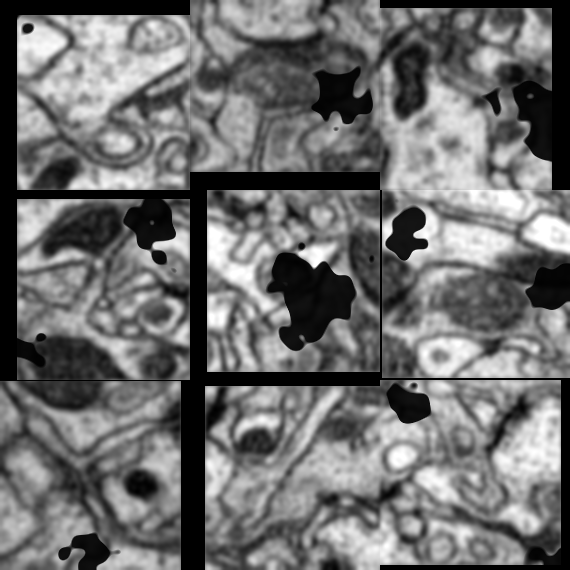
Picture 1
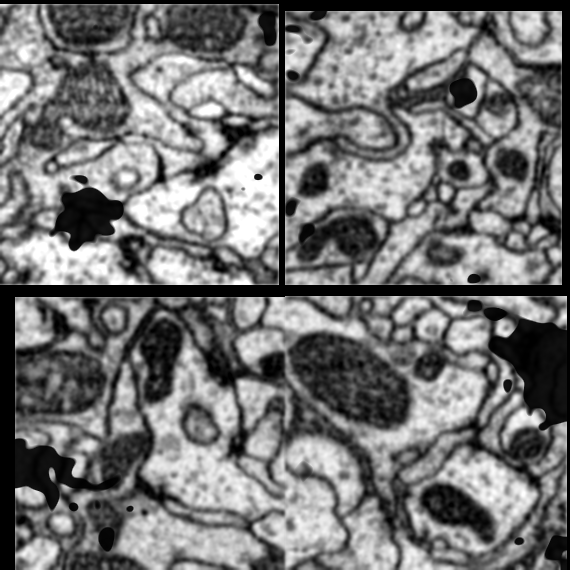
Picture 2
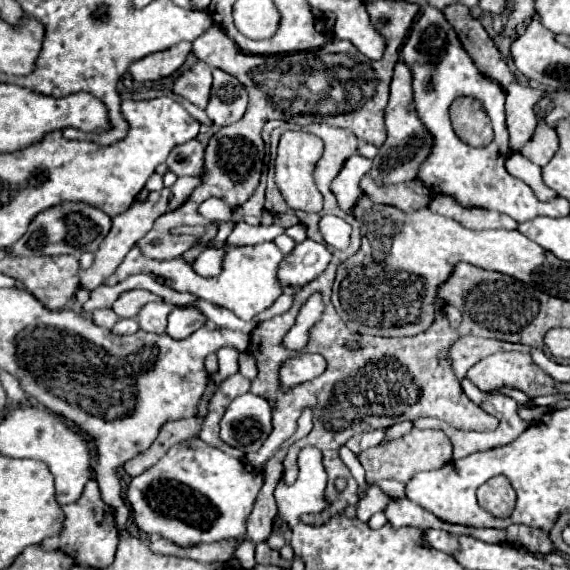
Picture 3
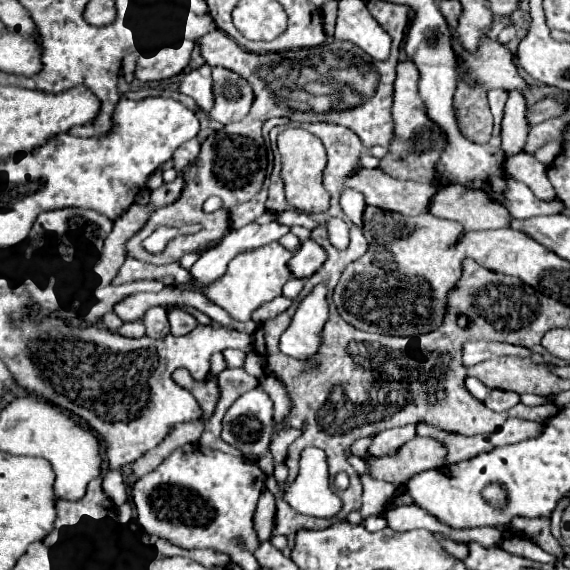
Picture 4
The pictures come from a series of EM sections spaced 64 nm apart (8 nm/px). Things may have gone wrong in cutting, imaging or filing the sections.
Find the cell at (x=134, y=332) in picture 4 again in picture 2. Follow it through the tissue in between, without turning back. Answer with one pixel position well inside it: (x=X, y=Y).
(x=403, y=334)

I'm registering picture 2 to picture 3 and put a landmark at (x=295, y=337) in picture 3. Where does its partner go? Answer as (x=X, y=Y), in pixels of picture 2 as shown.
(x=4, y=56)

